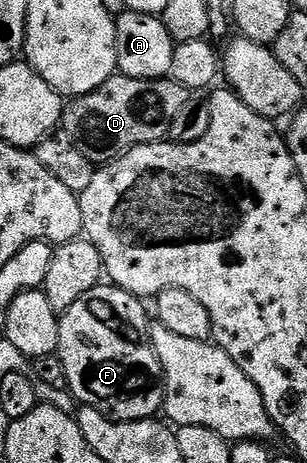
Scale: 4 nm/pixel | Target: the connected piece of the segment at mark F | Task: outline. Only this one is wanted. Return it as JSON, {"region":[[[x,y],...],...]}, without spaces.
{"region":[[[101,282],[93,290],[89,290],[89,294],[81,294],[81,298],[77,298],[77,302],[73,302],[73,306],[69,306],[69,310],[62,312],[59,317],[59,350],[57,354],[65,366],[67,387],[80,405],[96,408],[97,411],[105,414],[110,420],[149,420],[158,417],[163,406],[163,367],[154,348],[149,343],[149,323],[147,324],[149,308],[148,305],[146,308],[143,304],[146,303],[140,297],[129,294],[124,288],[117,288],[110,282]]]}

